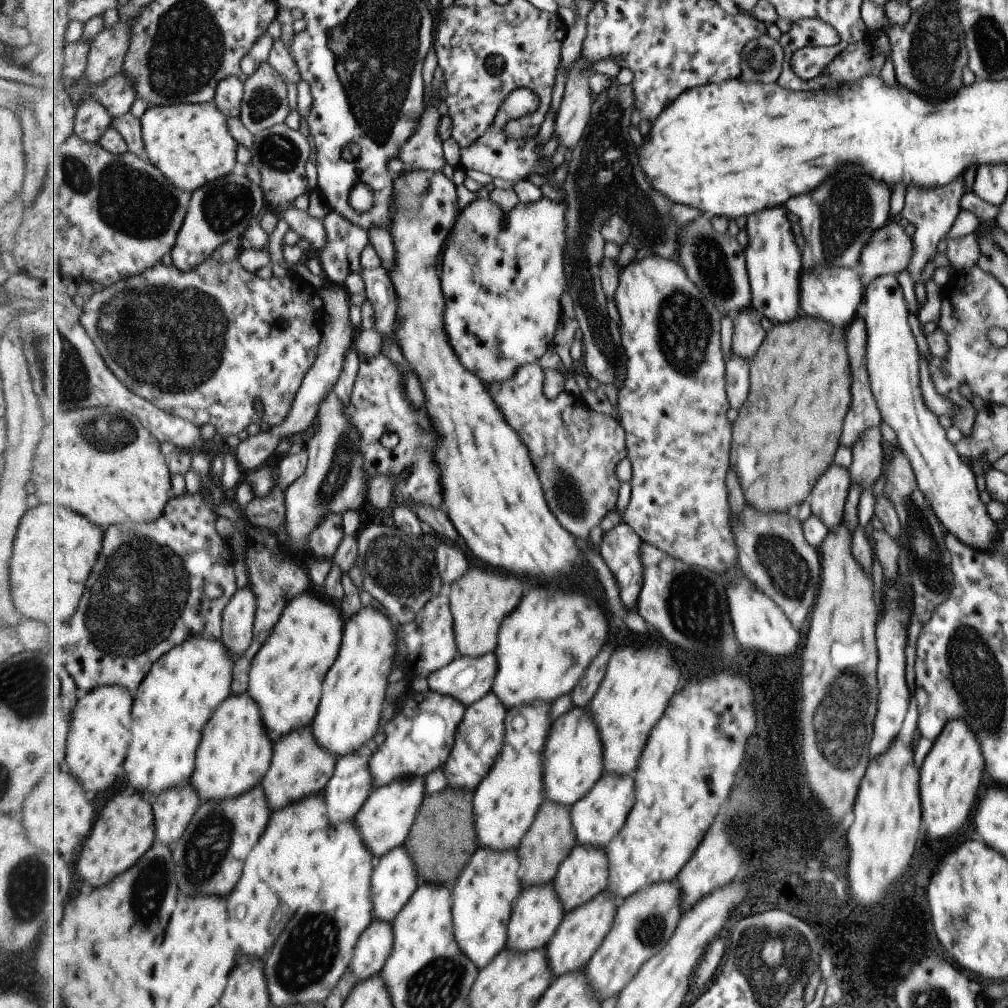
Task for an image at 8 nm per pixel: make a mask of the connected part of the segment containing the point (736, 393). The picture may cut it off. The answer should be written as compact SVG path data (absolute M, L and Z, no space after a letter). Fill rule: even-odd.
M730 352L726 362L726 391L732 408L741 408L749 396L749 362Z

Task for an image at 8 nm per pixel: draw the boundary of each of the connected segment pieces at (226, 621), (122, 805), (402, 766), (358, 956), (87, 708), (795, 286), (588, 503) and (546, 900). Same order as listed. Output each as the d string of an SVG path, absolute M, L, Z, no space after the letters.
M250 585L239 588L229 600L223 615L223 634L220 640L239 658L249 646L254 636L257 614L257 596Z
M117 794L100 812L91 836L84 844L77 870L81 878L93 888L105 886L128 872L150 851L157 840L153 799L143 800L141 794Z
M429 688L427 692L407 699L388 721L384 729L384 741L373 746L369 762L375 787L387 786L401 778L427 776L431 771L445 766L456 743L459 725L468 707L453 696L445 696Z
M374 919L355 947L355 956L351 960L350 970L363 981L383 970L393 947L395 946L394 922Z
M99 686L80 695L72 715L65 769L83 784L87 792L95 794L107 790L123 772L123 762L131 744L129 728L133 720L134 700L131 690L121 686Z
M771 208L749 218L749 246L746 257L753 292L753 306L775 324L787 324L799 318L801 310L802 250L795 244L791 222L785 208Z
M537 362L525 364L517 371L512 380L495 382L489 385L489 392L499 404L501 412L505 414L505 420L515 428L521 436L521 440L527 444L531 458L535 460L535 468L539 472L539 478L543 480L543 490L547 494L547 502L551 504L551 512L559 516L559 522L569 530L575 532L575 536L587 540L591 530L601 524L601 520L618 510L618 499L622 482L617 478L617 466L628 458L626 445L626 429L613 415L595 412L589 408L583 396L577 396L572 392L561 392L557 398L551 399L546 395L546 371Z
M554 882L523 888L522 894L514 904L507 947L513 948L515 952L529 952L547 946L566 918L566 913L563 902L559 900L559 894L555 890Z

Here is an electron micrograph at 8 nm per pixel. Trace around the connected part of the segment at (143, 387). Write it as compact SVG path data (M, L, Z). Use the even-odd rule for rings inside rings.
M209 258L199 268L189 270L189 272L179 270L174 263L165 265L161 261L139 276L129 276L125 280L119 280L113 286L107 286L107 288L96 292L87 301L81 303L81 309L83 326L95 341L109 368L119 377L119 380L123 381L123 384L127 385L127 388L158 405L165 412L190 420L195 426L212 424L222 438L231 436L231 434L243 436L256 429L259 424L273 427L287 420L287 416L290 416L293 411L295 399L307 373L314 367L315 361L318 359L327 324L327 312L321 289L313 287L305 278L296 273L287 274L284 277L272 276L270 279L264 280L257 274L245 270L239 258L225 263ZM257 402L261 402L264 407L262 414L259 414L259 410L255 408Z

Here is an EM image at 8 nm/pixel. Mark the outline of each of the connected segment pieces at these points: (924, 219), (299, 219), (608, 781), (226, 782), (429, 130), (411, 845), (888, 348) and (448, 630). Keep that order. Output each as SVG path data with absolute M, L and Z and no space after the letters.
M957 180L953 184L947 184L943 188L935 188L931 192L921 192L917 188L909 188L905 192L905 206L900 211L902 217L909 224L915 226L915 231L911 236L911 258L907 264L907 274L915 282L924 282L928 271L925 270L925 264L933 259L936 252L935 247L939 244L941 238L946 237L953 220L956 220L957 213L961 211L960 200L963 192L963 182Z
M293 206L278 213L289 228L296 230L297 234L311 243L312 248L317 252L327 246L327 230L325 230L324 221L313 218L307 210L303 211Z
M605 772L599 782L591 789L591 792L575 803L572 807L573 825L577 834L577 843L583 846L595 846L595 848L605 848L609 846L611 840L622 831L627 822L627 816L631 814L631 808L635 804L635 782L633 776L617 776L611 772L607 776Z
M249 692L231 695L211 716L203 730L191 782L204 800L231 800L262 784L273 756L271 736L265 732L259 704Z
M433 96L429 99L423 112L418 132L403 148L399 154L406 171L429 170L443 172L447 160L443 154L443 140L439 138L439 115L438 106L441 99Z
M453 786L426 796L406 840L407 850L419 872L419 882L454 884L481 847L475 828L474 796L473 790L455 790Z
M883 275L874 278L867 283L863 292L862 310L863 320L867 324L867 376L871 376L871 392L874 394L875 406L880 414L880 419L895 432L897 446L906 456L915 476L917 488L928 500L933 514L940 525L951 536L957 538L957 542L963 546L971 546L973 550L989 550L993 546L993 540L1000 538L1001 529L987 514L985 504L979 498L975 477L970 470L968 461L962 459L945 437L945 430L937 421L937 416L927 410L921 390L919 390L919 354L915 346L915 340L907 322L910 313L906 307L901 288L897 284L896 275Z
M439 595L429 600L423 610L403 626L403 630L406 633L407 659L413 662L415 671L422 674L423 678L427 679L429 674L441 670L461 655L455 636L455 622L449 596Z

